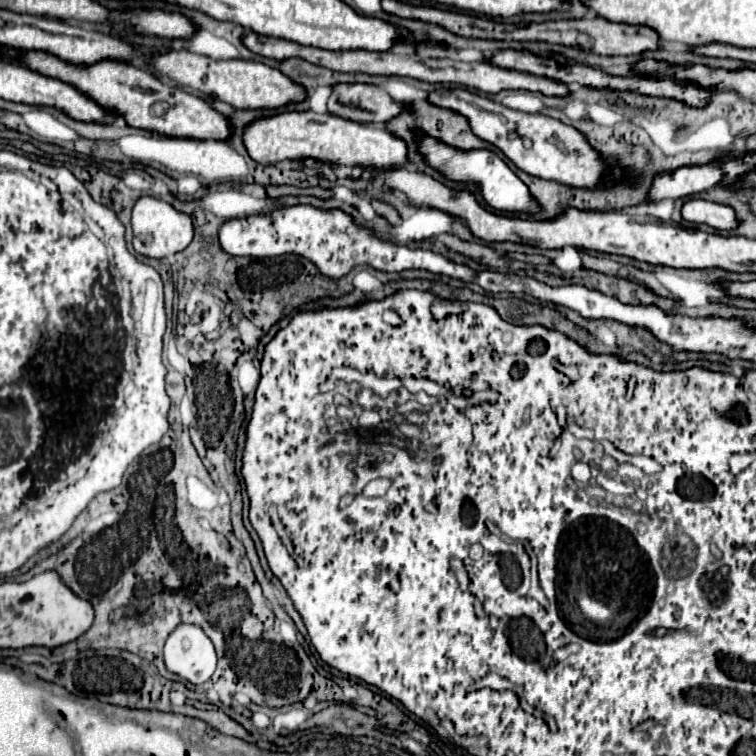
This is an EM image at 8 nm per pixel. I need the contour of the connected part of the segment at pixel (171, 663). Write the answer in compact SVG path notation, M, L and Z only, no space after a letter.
M181 624L167 638L165 668L191 684L207 682L215 672L217 656L211 640L199 626Z

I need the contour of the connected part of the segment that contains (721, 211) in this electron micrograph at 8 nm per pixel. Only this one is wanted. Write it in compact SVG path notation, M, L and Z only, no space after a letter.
M689 200L683 206L683 218L689 222L703 222L719 230L731 230L737 226L735 212L729 206L705 200Z

